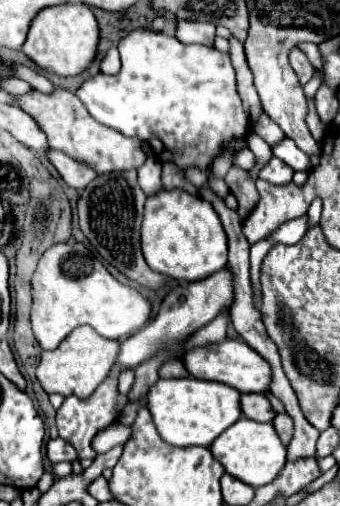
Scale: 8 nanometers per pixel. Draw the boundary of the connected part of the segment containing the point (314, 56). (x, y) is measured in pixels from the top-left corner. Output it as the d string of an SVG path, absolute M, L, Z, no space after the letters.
M305 42L305 44L299 44L299 48L301 48L301 50L307 54L307 58L311 60L311 64L313 64L313 66L319 70L319 68L321 68L321 64L323 64L319 48L317 48L315 44L307 44L307 42Z

